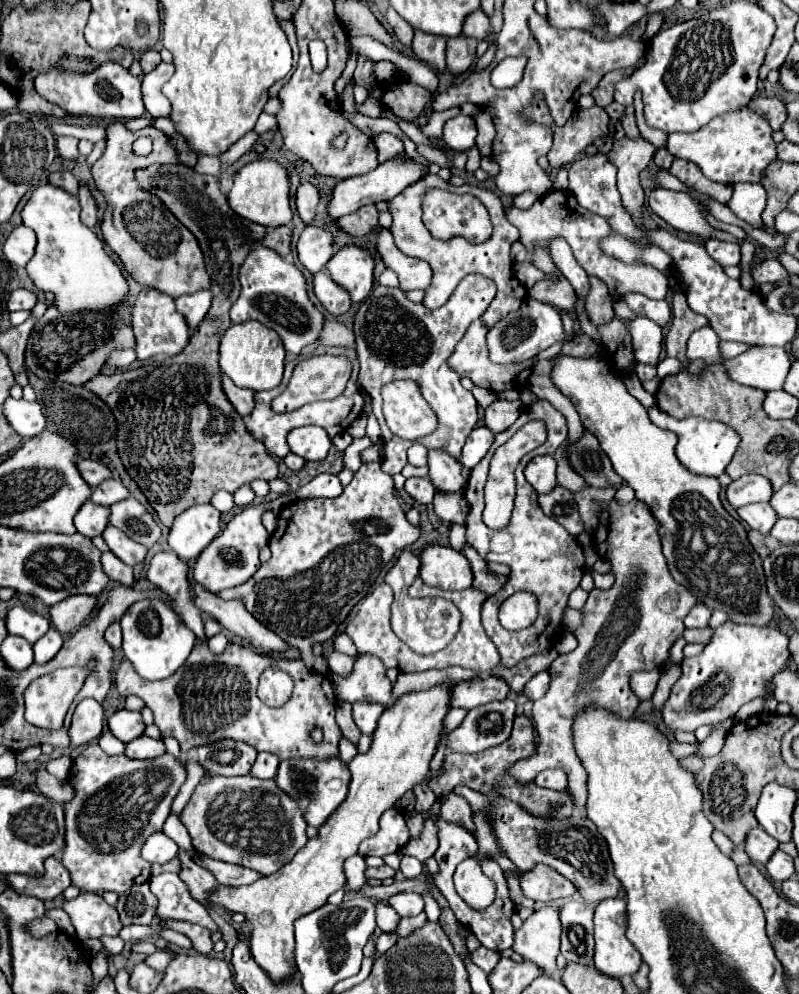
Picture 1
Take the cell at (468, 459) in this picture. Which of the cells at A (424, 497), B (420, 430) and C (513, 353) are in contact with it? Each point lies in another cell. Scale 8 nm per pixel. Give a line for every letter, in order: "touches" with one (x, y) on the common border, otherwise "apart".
A: apart
B: apart
C: apart

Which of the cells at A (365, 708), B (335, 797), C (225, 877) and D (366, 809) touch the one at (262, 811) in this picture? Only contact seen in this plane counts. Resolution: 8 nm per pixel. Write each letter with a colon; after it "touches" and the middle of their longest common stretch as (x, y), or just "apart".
A: apart
B: touches (292, 799)
C: touches (228, 862)
D: touches (288, 862)

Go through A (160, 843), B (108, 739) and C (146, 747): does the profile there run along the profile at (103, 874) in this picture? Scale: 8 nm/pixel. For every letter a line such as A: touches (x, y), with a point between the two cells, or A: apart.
A: touches (143, 843)
B: touches (105, 751)
C: touches (142, 759)

